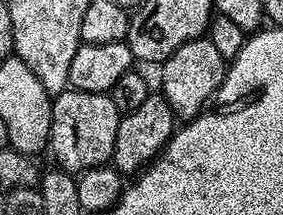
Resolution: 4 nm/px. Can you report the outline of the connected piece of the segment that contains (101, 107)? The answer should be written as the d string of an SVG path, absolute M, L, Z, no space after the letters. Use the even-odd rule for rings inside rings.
M66 88L65 92L53 97L53 114L48 148L53 149L53 157L66 173L82 174L86 169L99 168L113 156L115 131L123 113L117 109L110 94L92 93Z

